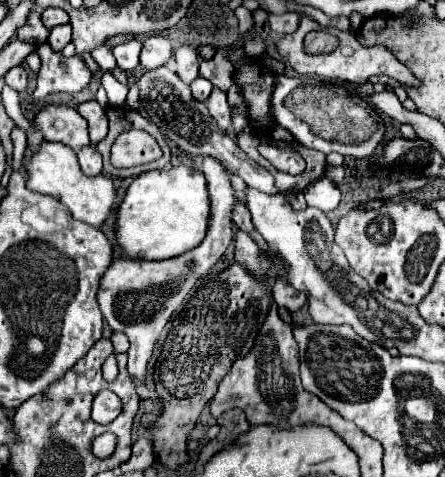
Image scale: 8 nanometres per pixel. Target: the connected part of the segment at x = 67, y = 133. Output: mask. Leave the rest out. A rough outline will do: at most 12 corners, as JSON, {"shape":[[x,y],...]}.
{"shape":[[46,106],[38,124],[48,142],[90,146],[88,124],[74,108]]}

